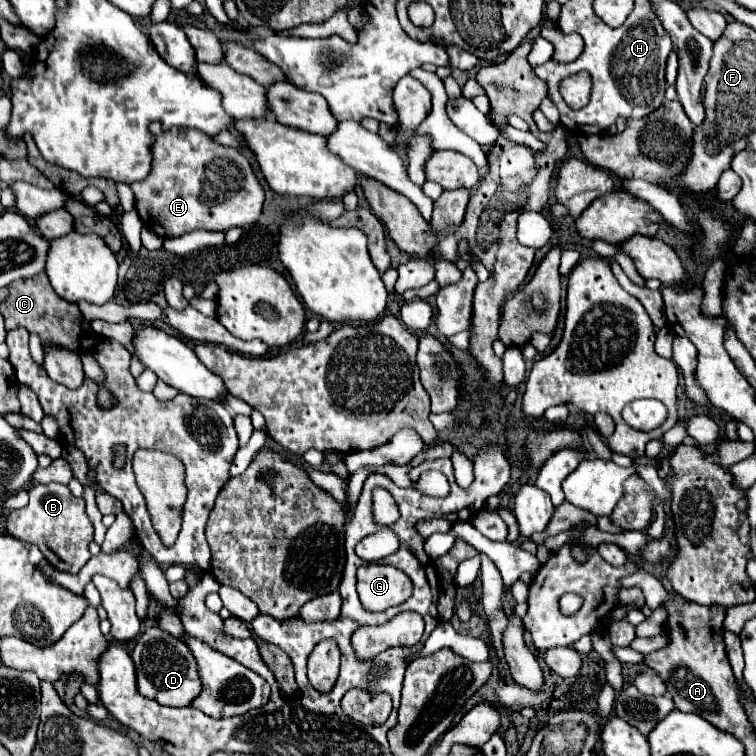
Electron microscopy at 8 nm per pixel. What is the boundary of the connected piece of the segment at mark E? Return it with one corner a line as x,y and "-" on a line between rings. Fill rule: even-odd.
171,129
171,133
161,133
153,145
153,169
147,179
131,183
135,193
135,209
141,221
159,237
179,237
195,229
205,231
229,231
233,227
253,225
265,201
263,187
259,185
251,163
233,147
223,147
215,143
209,135
197,129

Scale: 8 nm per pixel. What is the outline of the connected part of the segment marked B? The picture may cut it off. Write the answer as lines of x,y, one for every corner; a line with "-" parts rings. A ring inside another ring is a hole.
33,485
29,505
19,511
11,511
5,519
5,527
11,537
43,549
45,559
57,571
77,575
81,567
91,559
89,543
93,541
93,525
85,513
83,497
73,497
67,485

